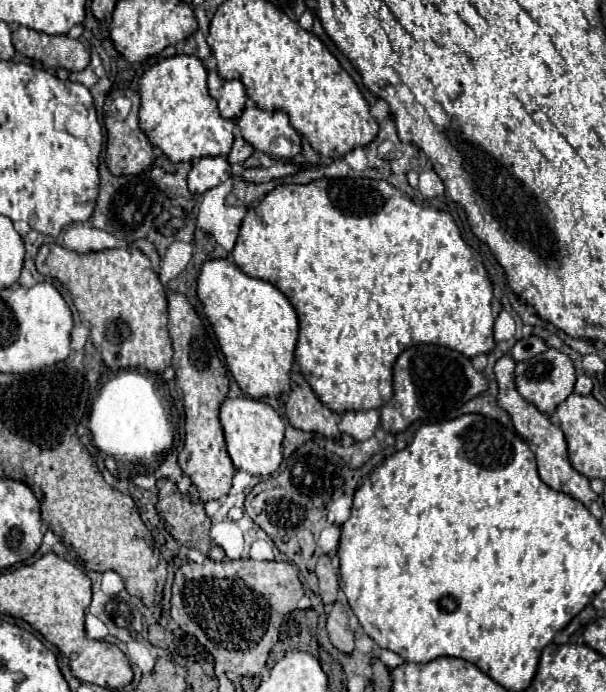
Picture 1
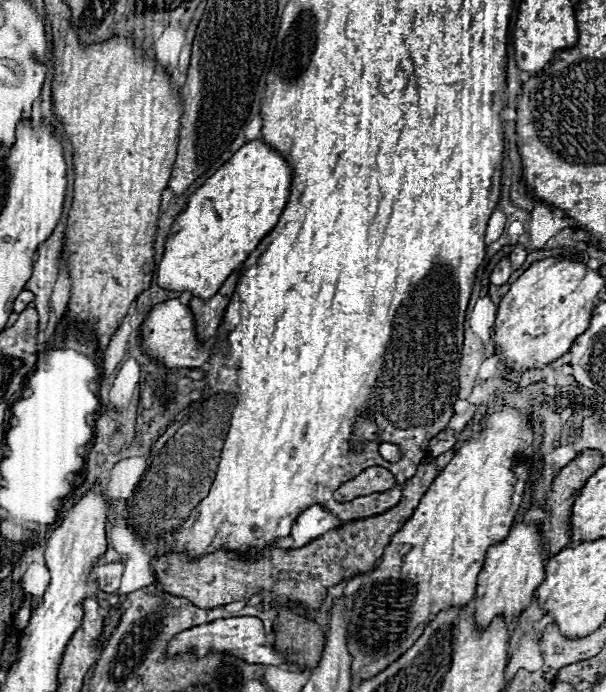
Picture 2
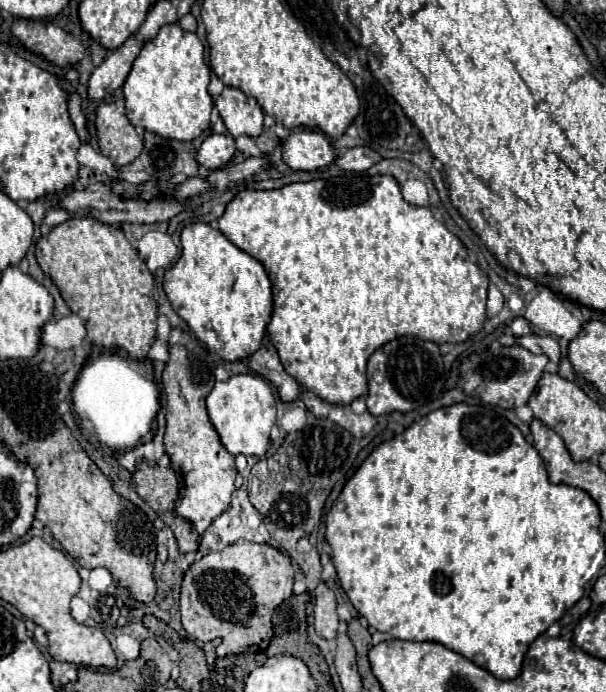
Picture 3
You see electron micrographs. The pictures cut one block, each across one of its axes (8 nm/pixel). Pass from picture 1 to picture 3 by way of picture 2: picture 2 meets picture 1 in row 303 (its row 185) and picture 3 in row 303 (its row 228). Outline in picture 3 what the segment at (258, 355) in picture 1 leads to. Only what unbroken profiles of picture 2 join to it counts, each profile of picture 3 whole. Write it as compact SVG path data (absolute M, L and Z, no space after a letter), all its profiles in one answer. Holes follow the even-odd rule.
M208 222L188 224L180 234L180 242L182 254L176 264L164 274L164 292L174 312L184 318L196 338L204 342L210 350L214 350L222 360L234 362L248 358L252 352L256 352L256 348L260 348L272 314L272 284L264 266L244 250L236 248L220 230L212 228Z

